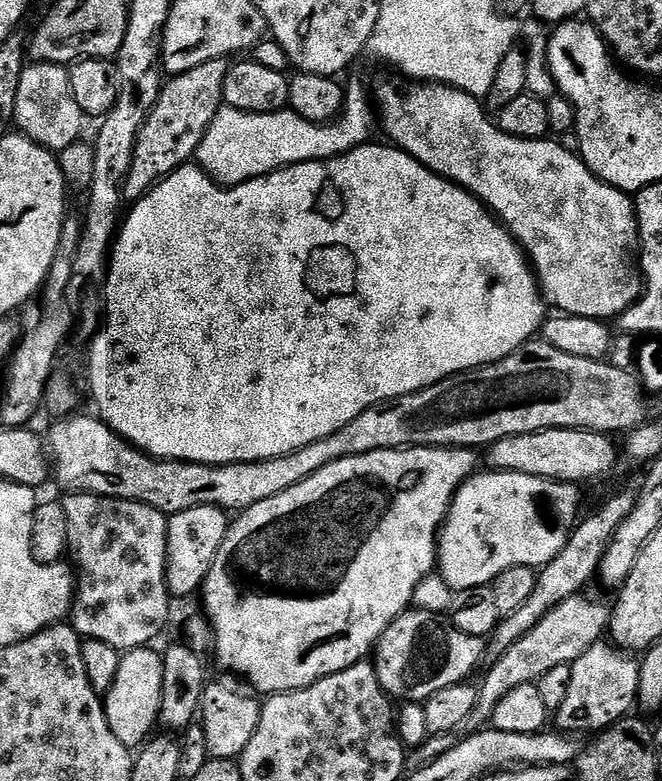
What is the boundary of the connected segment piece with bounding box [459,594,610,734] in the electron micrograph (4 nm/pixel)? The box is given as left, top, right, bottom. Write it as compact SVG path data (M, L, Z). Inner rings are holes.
M579 594L558 602L556 608L542 617L532 630L522 634L514 646L499 653L495 657L492 669L484 676L484 681L478 684L476 704L466 714L460 723L459 731L464 734L479 732L491 721L494 706L510 692L523 684L535 684L542 674L554 670L554 666L573 664L590 646L601 643L602 637L608 632L610 608L600 600L591 600L588 594Z

